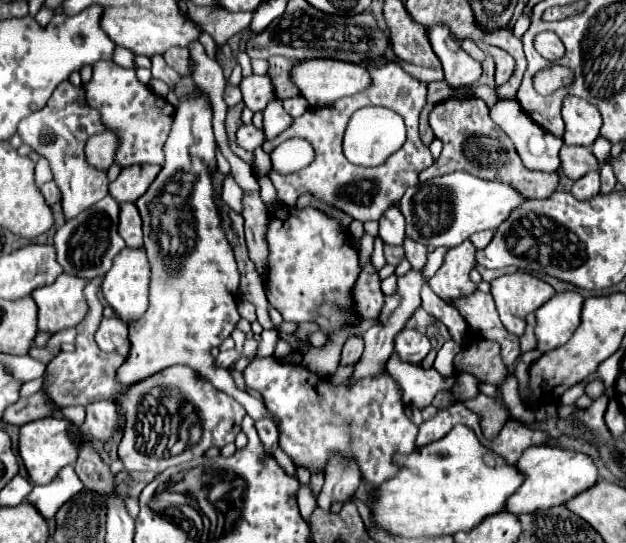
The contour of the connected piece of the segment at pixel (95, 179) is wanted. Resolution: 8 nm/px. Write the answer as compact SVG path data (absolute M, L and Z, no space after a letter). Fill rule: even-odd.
M70 81L60 83L52 97L48 99L46 107L28 115L18 125L18 135L22 137L24 145L30 145L38 157L44 157L50 165L54 183L62 191L62 207L64 215L74 217L82 209L88 209L88 205L94 205L102 197L108 195L108 173L104 169L98 169L86 161L84 145L92 135L104 133L106 127L102 123L102 117L96 109L92 109L86 103L86 95L82 87L74 87Z

